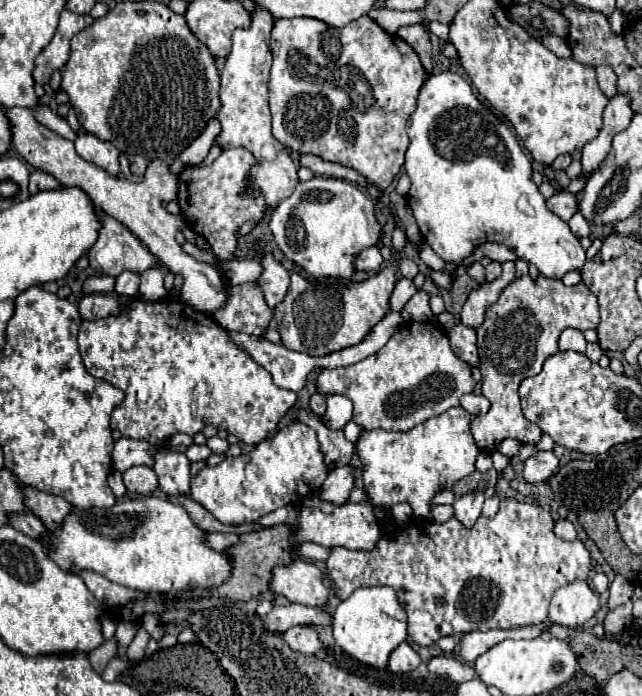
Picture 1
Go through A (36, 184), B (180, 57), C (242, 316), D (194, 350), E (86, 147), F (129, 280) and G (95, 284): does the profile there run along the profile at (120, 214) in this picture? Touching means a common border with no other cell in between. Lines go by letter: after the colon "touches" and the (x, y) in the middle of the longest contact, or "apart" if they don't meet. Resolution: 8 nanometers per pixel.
A: touches (49, 174)
B: touches (160, 158)
C: touches (225, 303)
D: touches (194, 308)
E: touches (92, 162)
F: apart
G: apart

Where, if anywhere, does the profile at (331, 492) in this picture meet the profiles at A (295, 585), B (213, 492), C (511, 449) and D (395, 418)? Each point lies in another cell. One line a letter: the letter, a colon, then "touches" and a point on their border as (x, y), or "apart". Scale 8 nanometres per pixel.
A: apart
B: touches (323, 482)
C: apart
D: apart

